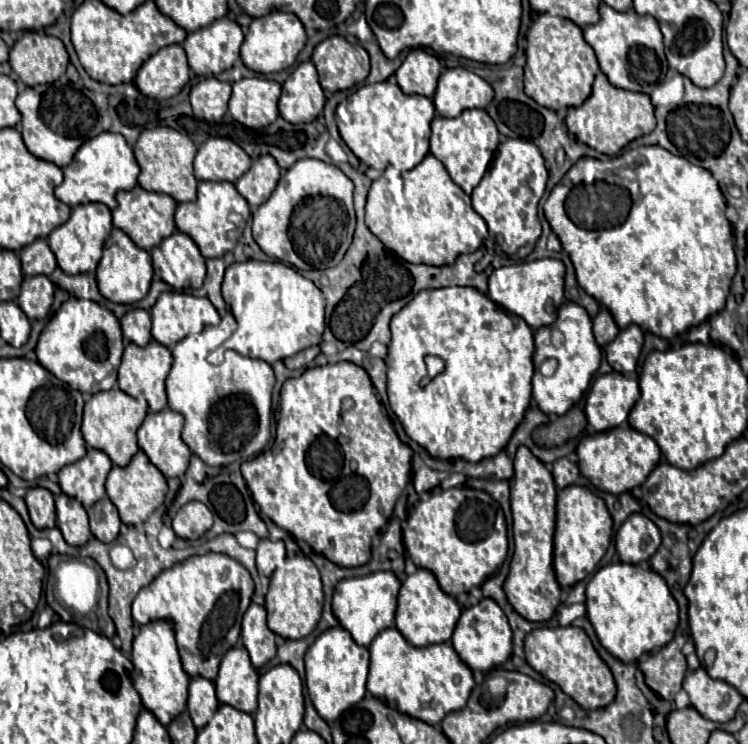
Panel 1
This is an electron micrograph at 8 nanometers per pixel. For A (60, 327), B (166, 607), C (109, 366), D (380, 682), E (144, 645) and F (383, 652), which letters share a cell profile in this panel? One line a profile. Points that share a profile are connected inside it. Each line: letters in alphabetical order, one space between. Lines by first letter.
A C
B
D F
E

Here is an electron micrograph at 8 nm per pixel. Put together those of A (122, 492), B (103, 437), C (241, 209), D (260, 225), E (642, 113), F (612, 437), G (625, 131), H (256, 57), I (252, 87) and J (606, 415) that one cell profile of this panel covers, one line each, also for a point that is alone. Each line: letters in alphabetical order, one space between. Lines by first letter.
A
B
C
D
E G
F
H
I
J

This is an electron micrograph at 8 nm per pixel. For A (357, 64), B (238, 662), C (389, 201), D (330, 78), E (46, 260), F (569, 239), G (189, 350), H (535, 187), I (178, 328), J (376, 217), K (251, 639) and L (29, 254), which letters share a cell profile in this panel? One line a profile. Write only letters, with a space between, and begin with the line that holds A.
A D
B
C J
E L
F
G
H
I
K

